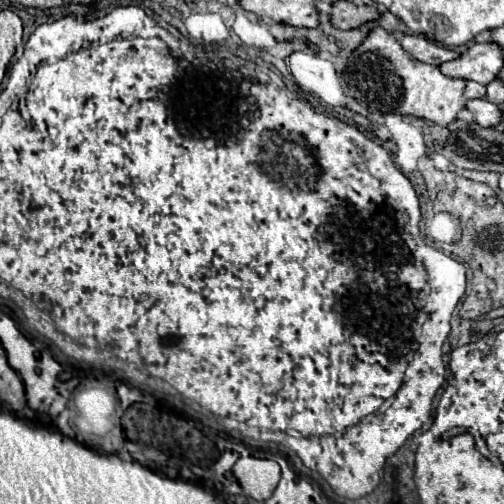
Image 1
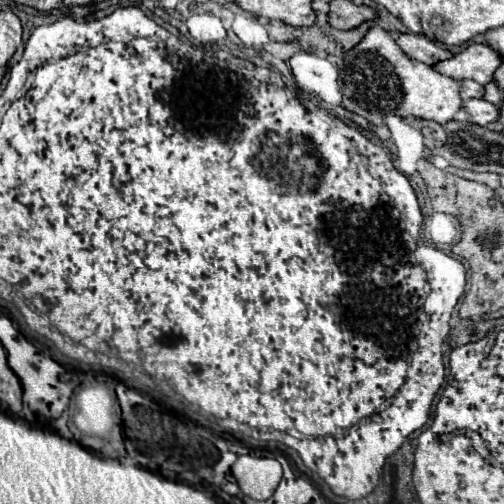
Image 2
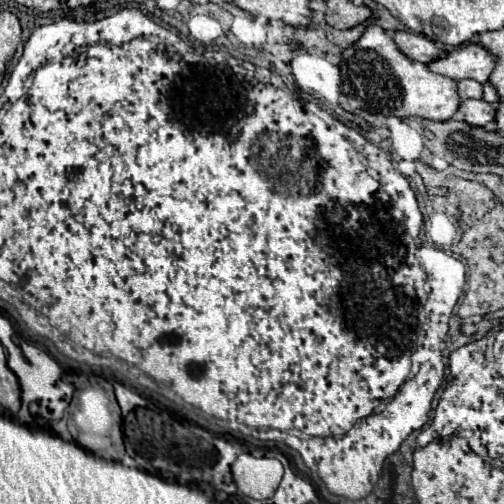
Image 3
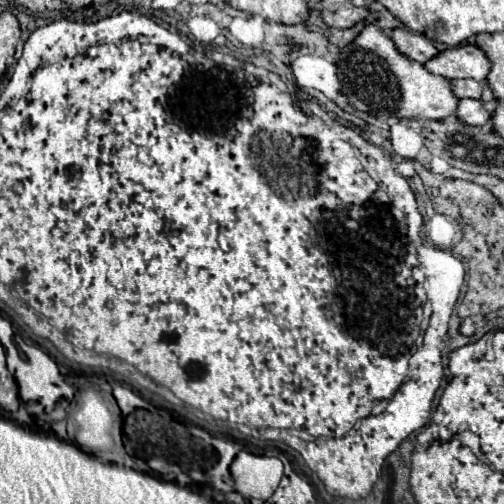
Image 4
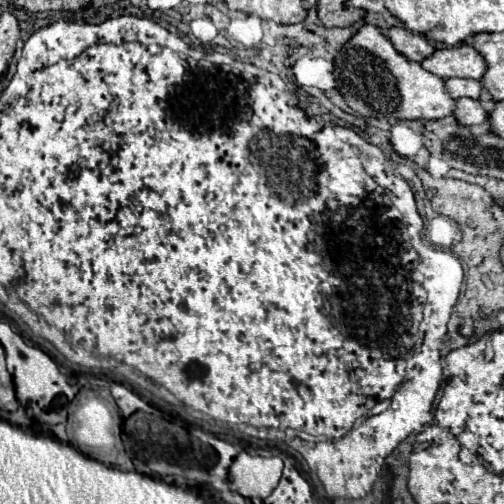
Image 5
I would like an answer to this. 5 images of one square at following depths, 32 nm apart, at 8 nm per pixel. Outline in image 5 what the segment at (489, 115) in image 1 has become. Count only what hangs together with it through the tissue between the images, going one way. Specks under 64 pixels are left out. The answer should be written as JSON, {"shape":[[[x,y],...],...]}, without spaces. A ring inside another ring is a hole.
{"shape":[[[458,98],[454,108],[454,118],[458,120],[458,126],[472,126],[488,120],[488,112],[480,104],[480,100],[472,98]]]}

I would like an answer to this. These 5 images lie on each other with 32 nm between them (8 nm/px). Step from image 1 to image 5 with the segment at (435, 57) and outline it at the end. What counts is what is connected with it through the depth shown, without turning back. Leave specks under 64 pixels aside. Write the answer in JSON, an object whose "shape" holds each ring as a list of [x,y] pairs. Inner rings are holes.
{"shape":[[[392,26],[386,30],[386,38],[392,42],[392,46],[402,56],[406,56],[408,60],[414,60],[414,62],[420,62],[434,52],[434,46],[422,34],[414,34],[406,28]]]}

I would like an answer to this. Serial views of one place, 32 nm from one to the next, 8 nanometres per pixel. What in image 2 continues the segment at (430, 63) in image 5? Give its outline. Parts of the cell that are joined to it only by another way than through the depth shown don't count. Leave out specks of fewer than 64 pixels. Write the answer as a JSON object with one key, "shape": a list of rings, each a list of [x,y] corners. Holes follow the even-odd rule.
{"shape":[[[470,44],[452,58],[434,64],[432,68],[454,80],[476,80],[478,84],[492,82],[494,70],[500,66],[500,56],[486,44]]]}

